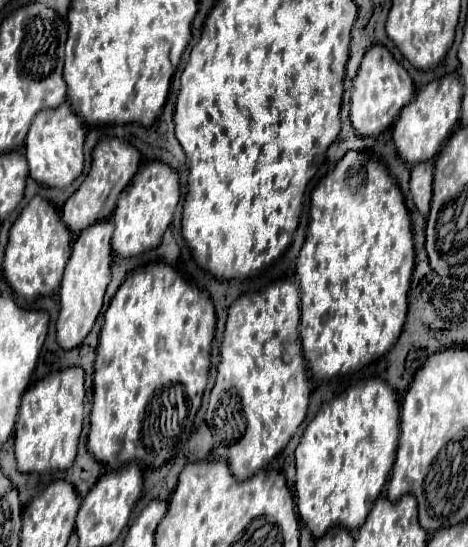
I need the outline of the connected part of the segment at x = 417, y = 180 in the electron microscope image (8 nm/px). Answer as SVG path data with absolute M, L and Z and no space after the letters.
M433 161L415 165L415 169L411 169L411 195L421 213L429 211L431 183L433 183Z

